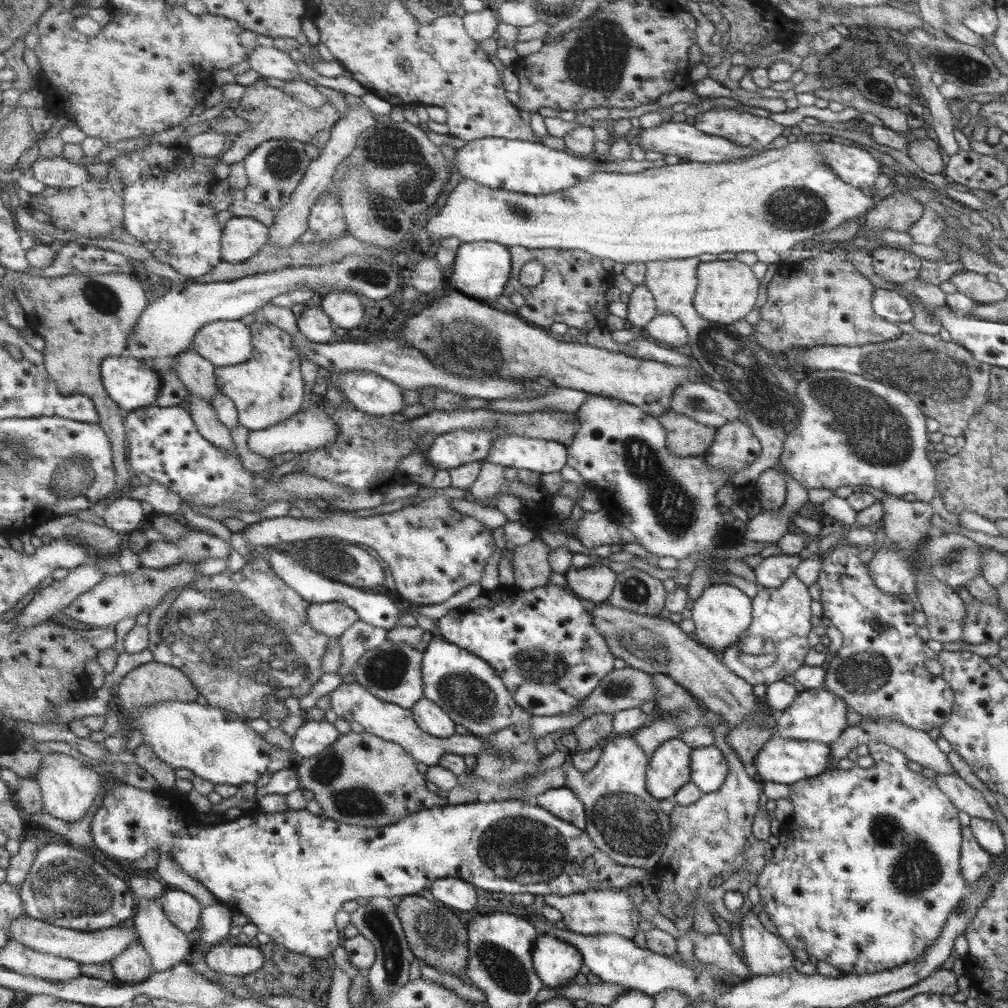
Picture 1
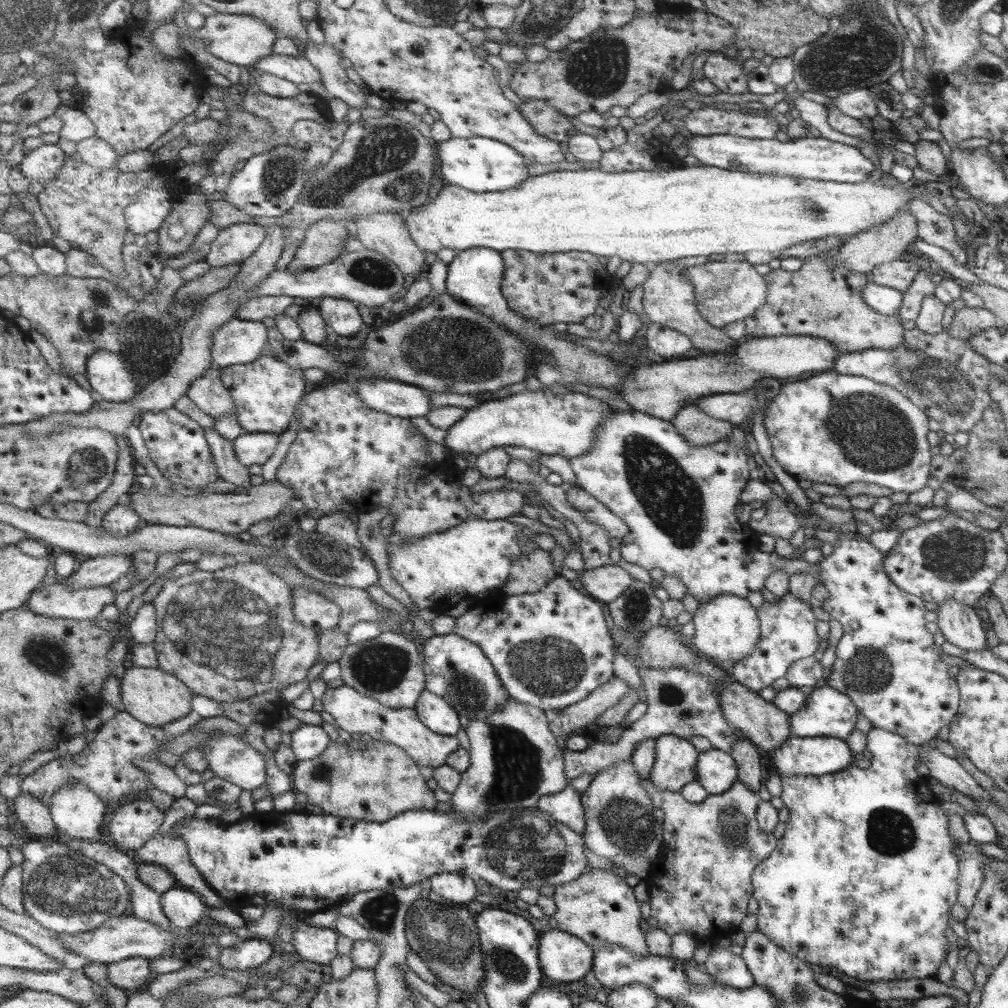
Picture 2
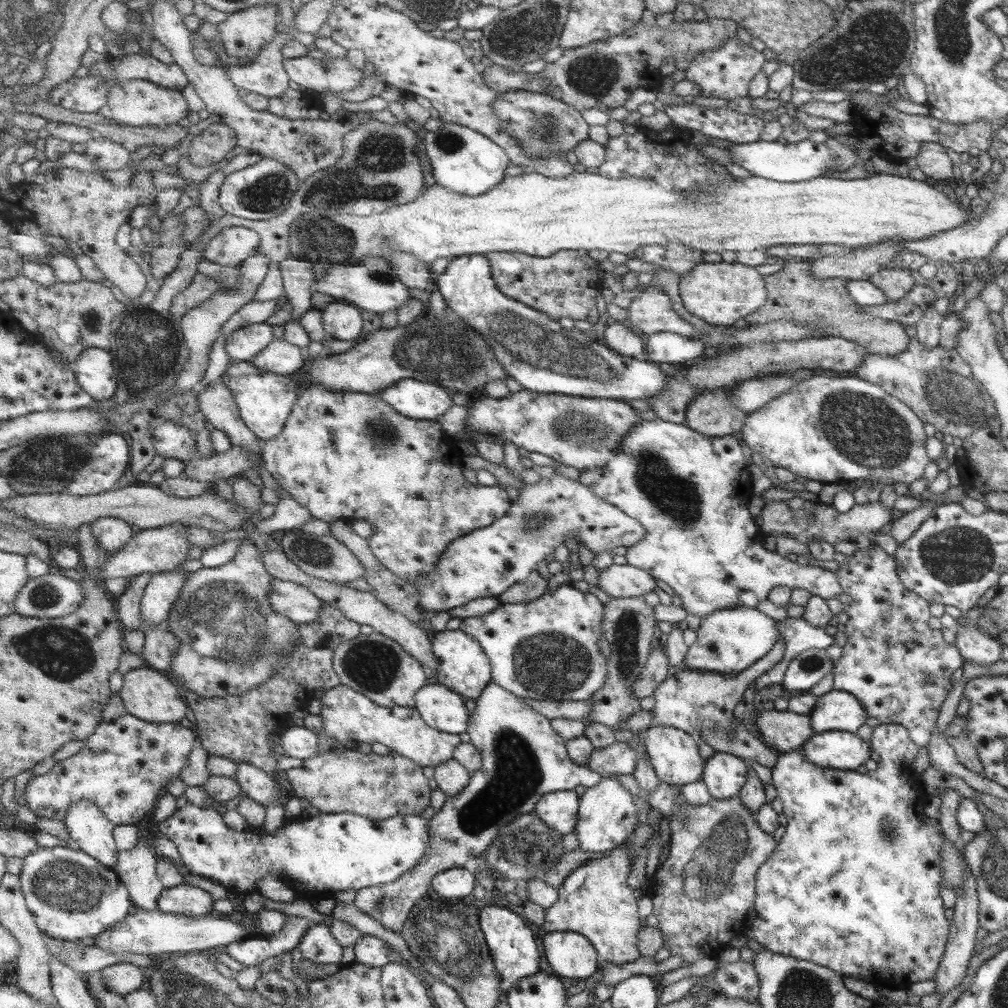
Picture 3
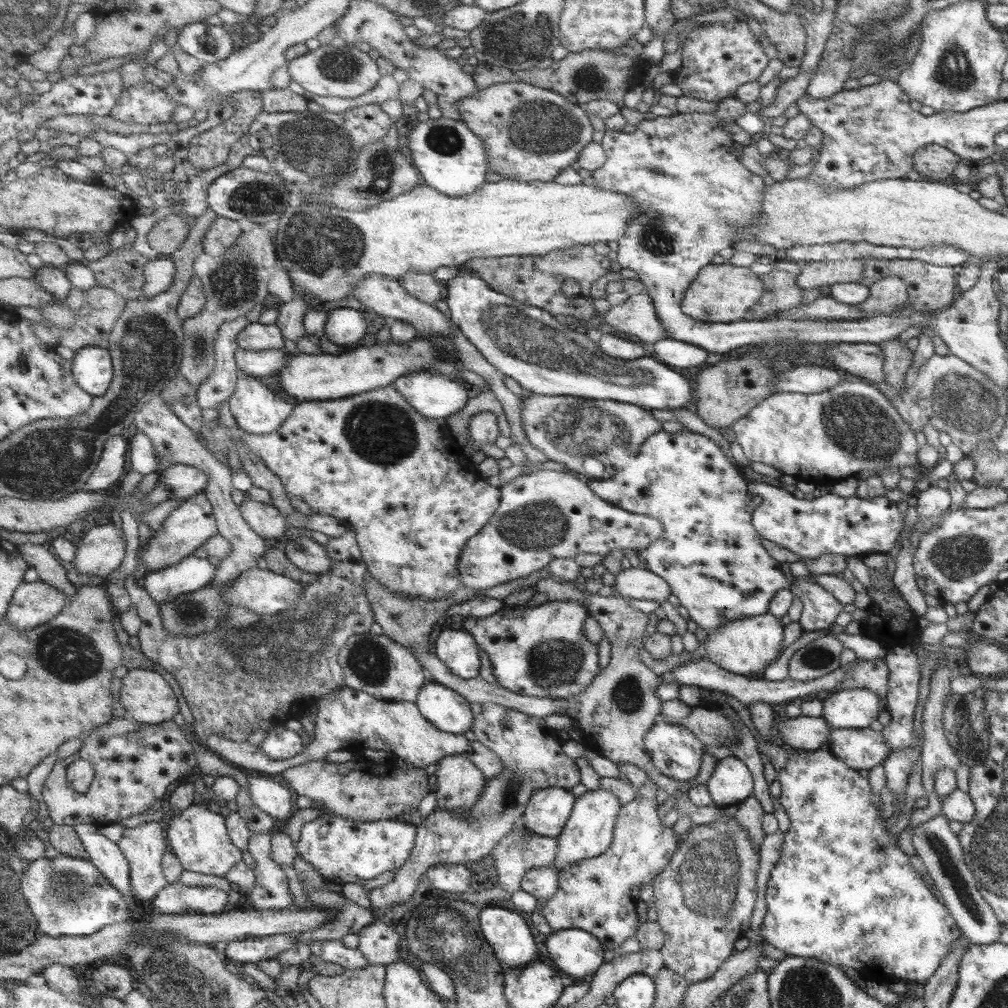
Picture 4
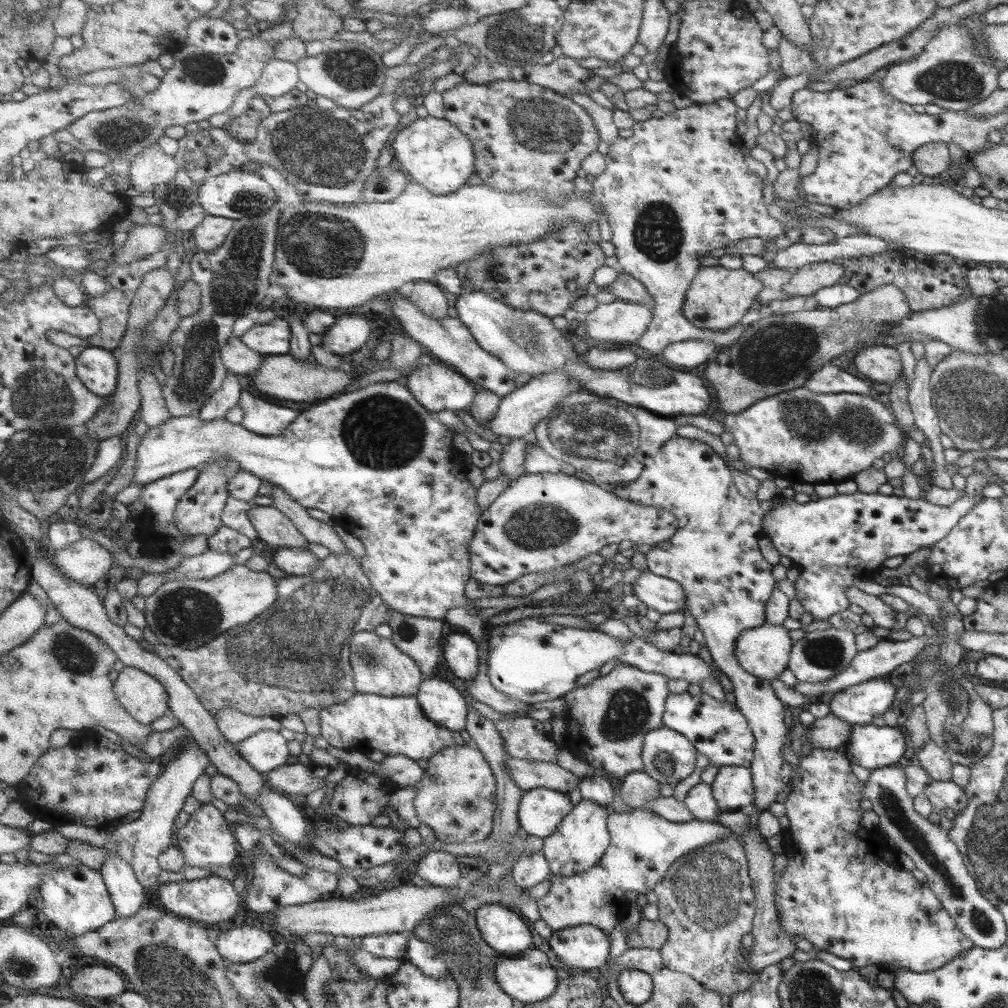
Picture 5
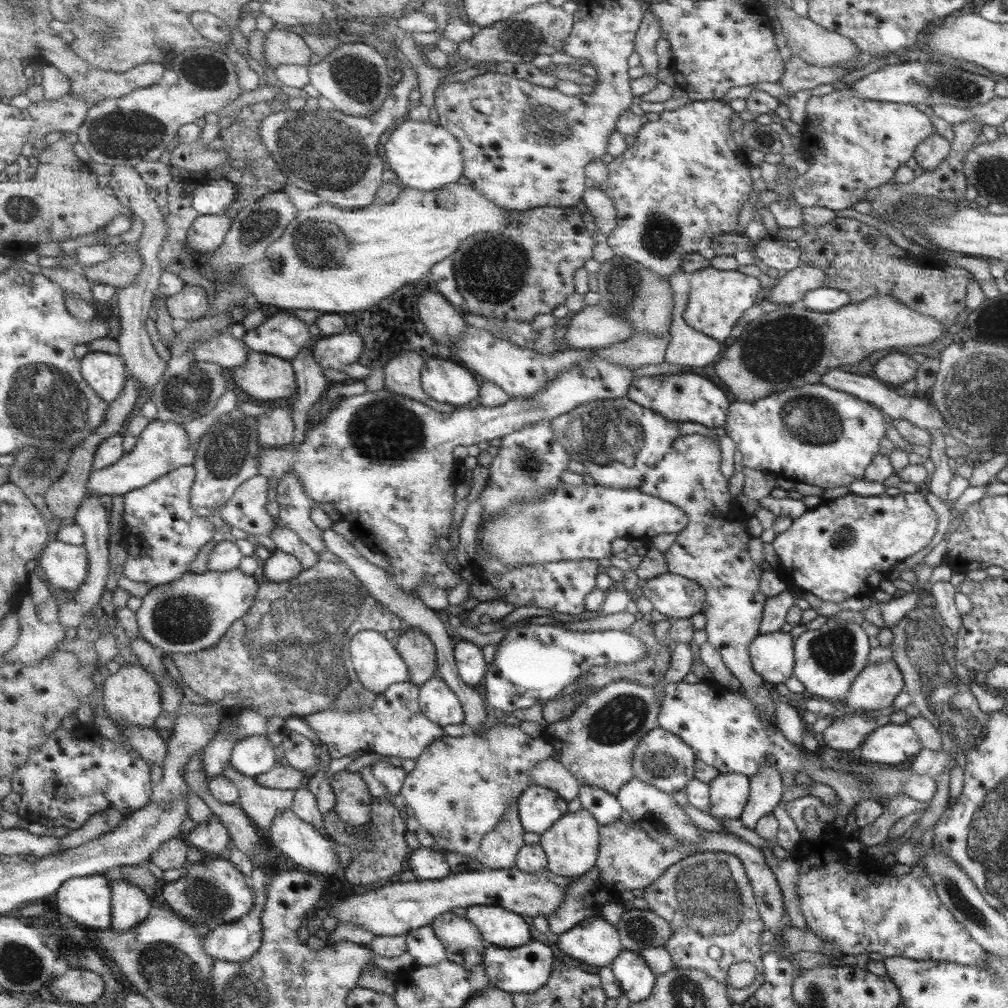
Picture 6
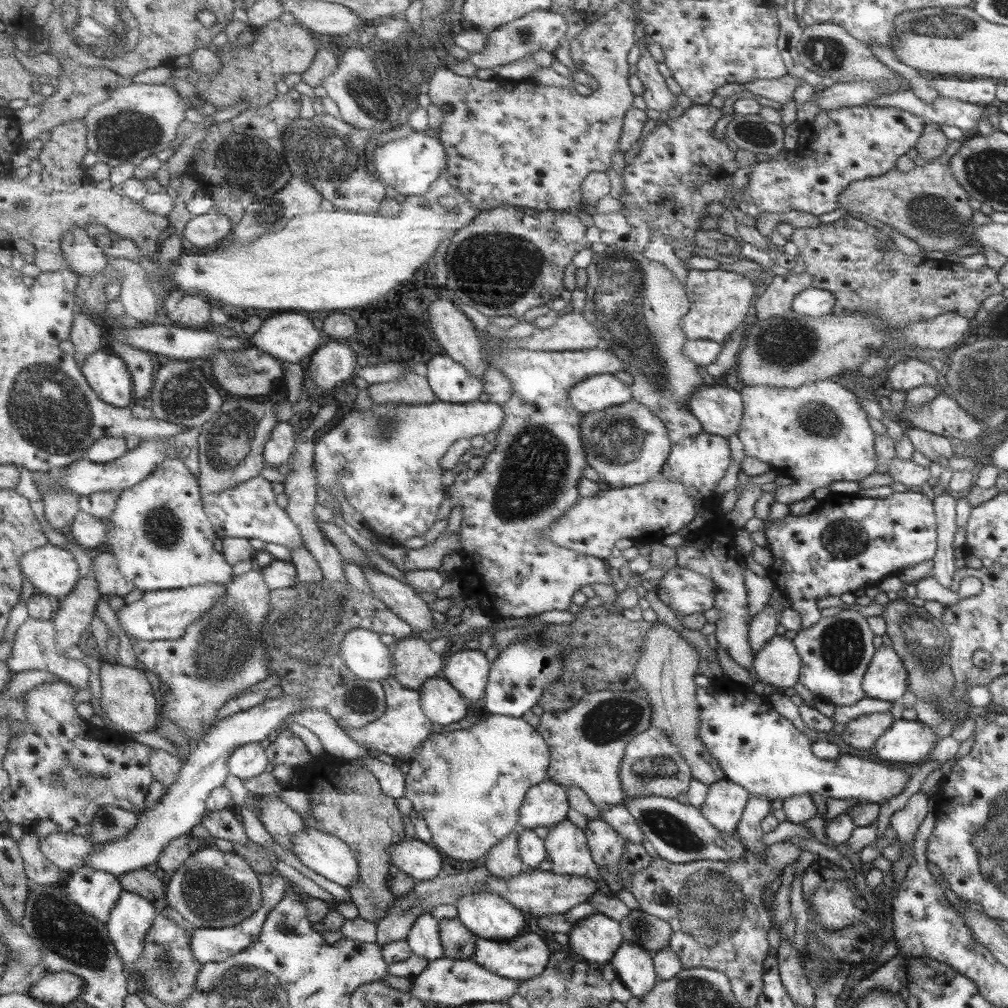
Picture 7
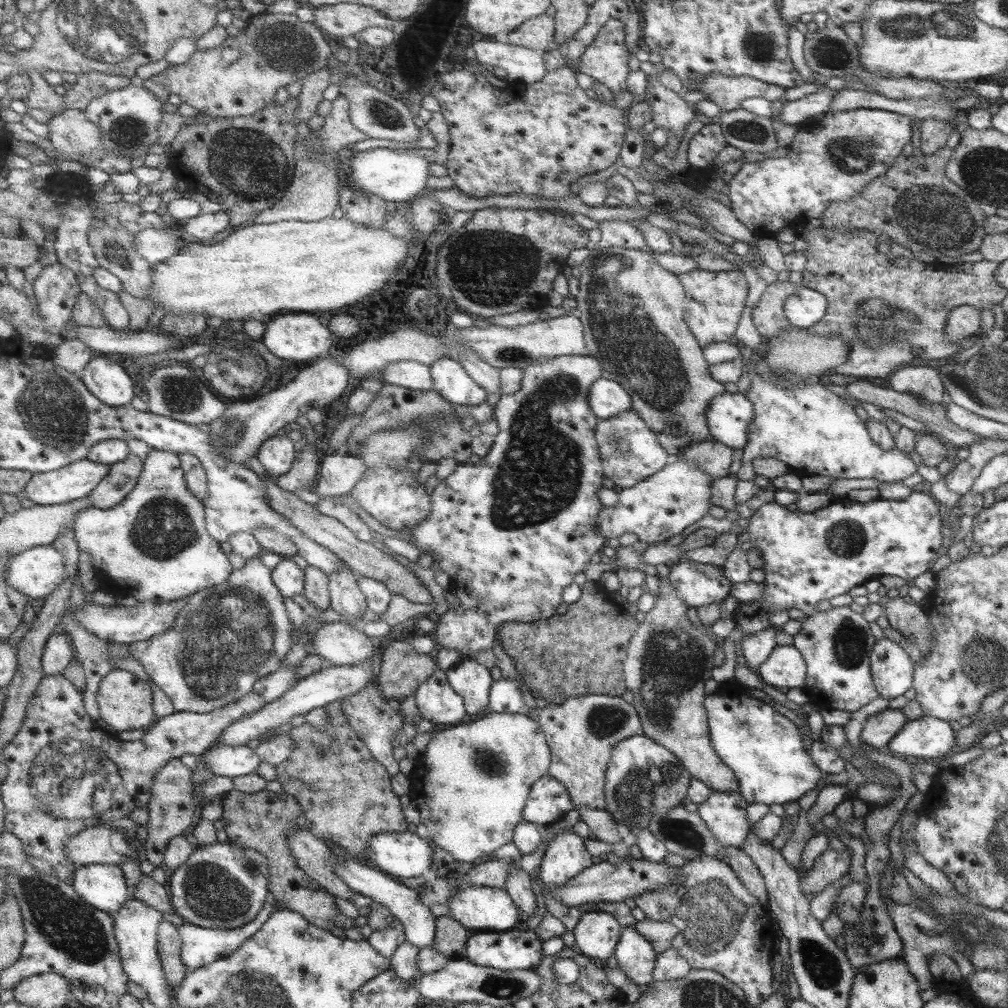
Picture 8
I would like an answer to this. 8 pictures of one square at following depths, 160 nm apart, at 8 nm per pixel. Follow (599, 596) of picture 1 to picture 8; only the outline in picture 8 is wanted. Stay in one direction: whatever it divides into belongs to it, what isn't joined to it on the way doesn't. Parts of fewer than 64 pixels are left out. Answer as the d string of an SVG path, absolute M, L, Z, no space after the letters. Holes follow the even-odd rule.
M680 560L670 569L667 577L676 586L685 605L696 609L722 603L732 586L723 566L691 560Z

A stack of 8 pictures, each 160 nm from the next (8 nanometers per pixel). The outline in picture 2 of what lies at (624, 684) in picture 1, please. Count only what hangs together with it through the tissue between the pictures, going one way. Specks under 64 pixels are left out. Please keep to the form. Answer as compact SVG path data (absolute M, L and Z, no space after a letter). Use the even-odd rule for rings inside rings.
M615 676L613 681L608 681L605 685L594 689L588 697L577 702L576 705L565 709L550 709L547 714L553 732L558 738L563 736L570 738L580 729L592 727L605 710L617 705L630 691L631 687L628 683Z

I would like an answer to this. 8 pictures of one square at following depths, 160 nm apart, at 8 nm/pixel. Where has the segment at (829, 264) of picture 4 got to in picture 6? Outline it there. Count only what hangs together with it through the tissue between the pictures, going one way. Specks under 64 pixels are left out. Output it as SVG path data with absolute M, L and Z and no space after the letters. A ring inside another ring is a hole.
M801 264L790 272L779 274L779 283L770 289L770 297L765 300L770 300L776 304L783 304L783 306L790 306L794 303L802 302L806 293L825 286L826 277L825 271L821 268Z

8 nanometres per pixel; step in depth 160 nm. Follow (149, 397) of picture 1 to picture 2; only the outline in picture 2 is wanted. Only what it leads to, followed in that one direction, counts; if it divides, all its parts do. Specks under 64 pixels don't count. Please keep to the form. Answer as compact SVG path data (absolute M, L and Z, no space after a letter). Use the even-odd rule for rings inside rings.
M98 352L88 362L88 381L103 400L126 403L144 390L120 353Z

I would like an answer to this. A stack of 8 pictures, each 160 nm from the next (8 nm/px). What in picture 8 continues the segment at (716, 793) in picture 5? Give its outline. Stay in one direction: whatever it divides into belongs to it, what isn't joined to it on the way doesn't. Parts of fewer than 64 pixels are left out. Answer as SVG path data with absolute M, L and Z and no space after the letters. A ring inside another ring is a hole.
M713 791L699 804L697 813L704 819L720 846L741 848L752 832L752 824L746 815L747 806L740 791Z

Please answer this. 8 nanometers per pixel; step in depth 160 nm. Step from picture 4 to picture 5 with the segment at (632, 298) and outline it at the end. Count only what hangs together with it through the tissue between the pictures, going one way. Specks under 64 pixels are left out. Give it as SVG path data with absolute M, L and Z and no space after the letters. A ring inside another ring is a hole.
M615 300L608 304L600 303L594 311L588 312L586 315L586 320L582 323L586 324L587 334L592 336L595 342L611 342L616 345L627 343L630 347L641 340L641 336L653 322L653 311L650 307L642 303L629 303L622 300Z

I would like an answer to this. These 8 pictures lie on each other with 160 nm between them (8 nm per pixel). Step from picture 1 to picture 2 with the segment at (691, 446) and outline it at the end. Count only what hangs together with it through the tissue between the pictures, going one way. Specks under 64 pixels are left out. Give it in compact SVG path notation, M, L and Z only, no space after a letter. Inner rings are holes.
M688 405L670 423L694 446L708 446L726 440L735 426L706 415L700 406Z

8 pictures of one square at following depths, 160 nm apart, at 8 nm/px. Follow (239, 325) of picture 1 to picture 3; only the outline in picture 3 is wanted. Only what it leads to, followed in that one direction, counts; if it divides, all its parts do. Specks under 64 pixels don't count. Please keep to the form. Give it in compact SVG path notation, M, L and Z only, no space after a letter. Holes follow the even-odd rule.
M268 323L248 325L231 334L227 342L228 353L234 362L253 363L276 339L274 328Z

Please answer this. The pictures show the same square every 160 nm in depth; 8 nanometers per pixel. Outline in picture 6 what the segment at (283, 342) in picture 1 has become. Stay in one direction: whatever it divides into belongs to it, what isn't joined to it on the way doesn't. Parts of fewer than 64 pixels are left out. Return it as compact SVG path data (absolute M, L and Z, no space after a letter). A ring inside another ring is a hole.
M270 408L259 416L261 420L261 445L271 449L290 446L297 434L297 423L290 408Z

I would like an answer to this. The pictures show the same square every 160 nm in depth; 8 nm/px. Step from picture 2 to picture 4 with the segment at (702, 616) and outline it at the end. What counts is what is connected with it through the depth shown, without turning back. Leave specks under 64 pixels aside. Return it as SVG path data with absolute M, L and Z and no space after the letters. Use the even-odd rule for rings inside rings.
M766 612L753 617L742 617L736 621L725 622L718 630L710 632L708 638L700 643L698 648L692 652L672 653L667 659L661 661L651 657L644 647L639 650L642 662L650 667L659 677L665 673L670 673L672 669L689 662L689 660L709 660L717 663L724 670L729 670L734 674L740 674L748 677L759 677L764 670L772 664L785 647L785 629L784 624L773 614Z

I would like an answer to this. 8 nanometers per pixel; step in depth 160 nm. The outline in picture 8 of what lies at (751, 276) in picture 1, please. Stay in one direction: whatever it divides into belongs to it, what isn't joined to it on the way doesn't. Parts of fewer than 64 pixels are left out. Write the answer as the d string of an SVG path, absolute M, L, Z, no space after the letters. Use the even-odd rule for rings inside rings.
M694 269L677 275L688 295L685 321L702 348L713 342L729 342L730 336L737 331L742 310L744 310L744 302L748 296L748 284L742 278L742 273L741 270L710 272Z

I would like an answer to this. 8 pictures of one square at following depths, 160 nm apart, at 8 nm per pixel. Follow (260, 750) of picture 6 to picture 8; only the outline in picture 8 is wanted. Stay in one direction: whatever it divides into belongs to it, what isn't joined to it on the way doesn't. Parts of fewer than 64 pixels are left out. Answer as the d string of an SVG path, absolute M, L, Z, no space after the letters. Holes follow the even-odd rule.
M218 744L211 747L204 755L197 757L200 762L208 763L216 774L229 776L233 780L256 774L263 761L263 756L260 756L257 749L248 745Z

